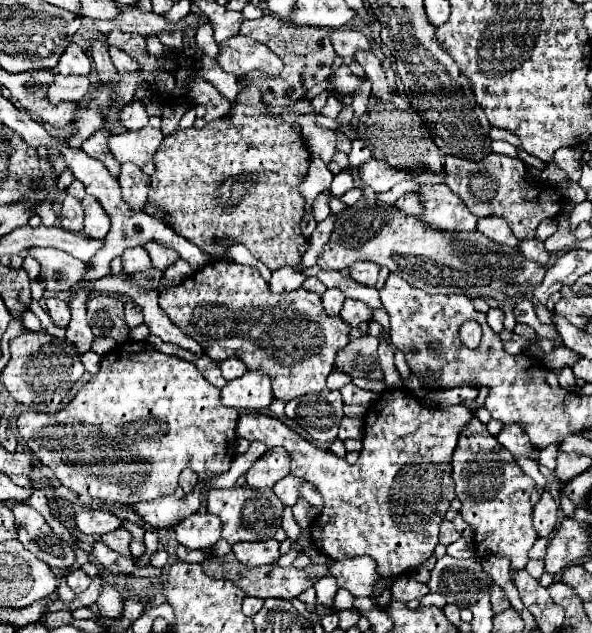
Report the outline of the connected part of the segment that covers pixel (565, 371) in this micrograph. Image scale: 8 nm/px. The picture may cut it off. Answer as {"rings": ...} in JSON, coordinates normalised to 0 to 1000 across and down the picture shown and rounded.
{"rings":[[[949,581],[949,585],[939,588],[939,594],[943,594],[943,603],[946,603],[949,613],[956,613],[956,616],[973,616],[973,597],[970,597],[970,591],[966,591],[966,581]]]}

